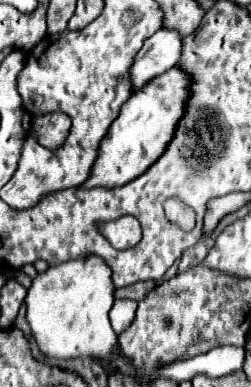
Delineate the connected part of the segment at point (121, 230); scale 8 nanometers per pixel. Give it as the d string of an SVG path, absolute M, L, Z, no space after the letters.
M126 215L116 221L101 225L101 233L109 237L113 247L127 249L127 247L137 245L137 241L141 239L141 225L134 216Z

